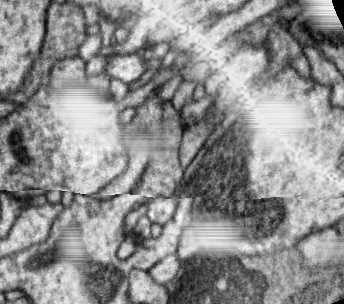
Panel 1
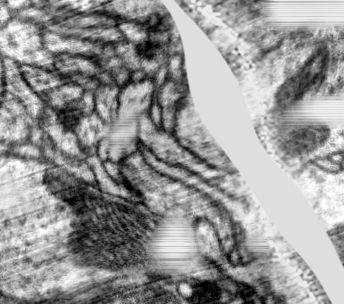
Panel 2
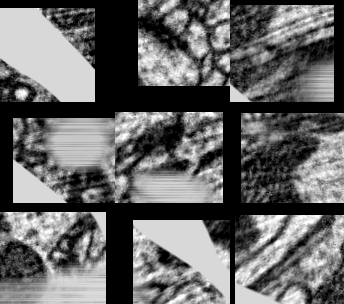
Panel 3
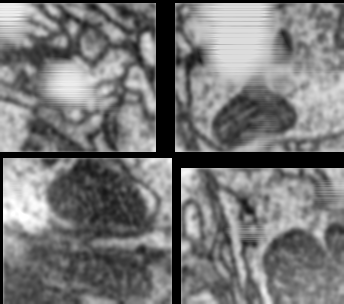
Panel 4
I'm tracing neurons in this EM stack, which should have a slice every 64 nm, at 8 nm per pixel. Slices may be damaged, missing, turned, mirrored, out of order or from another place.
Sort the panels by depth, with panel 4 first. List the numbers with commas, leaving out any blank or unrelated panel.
4, 2, 3, 1

